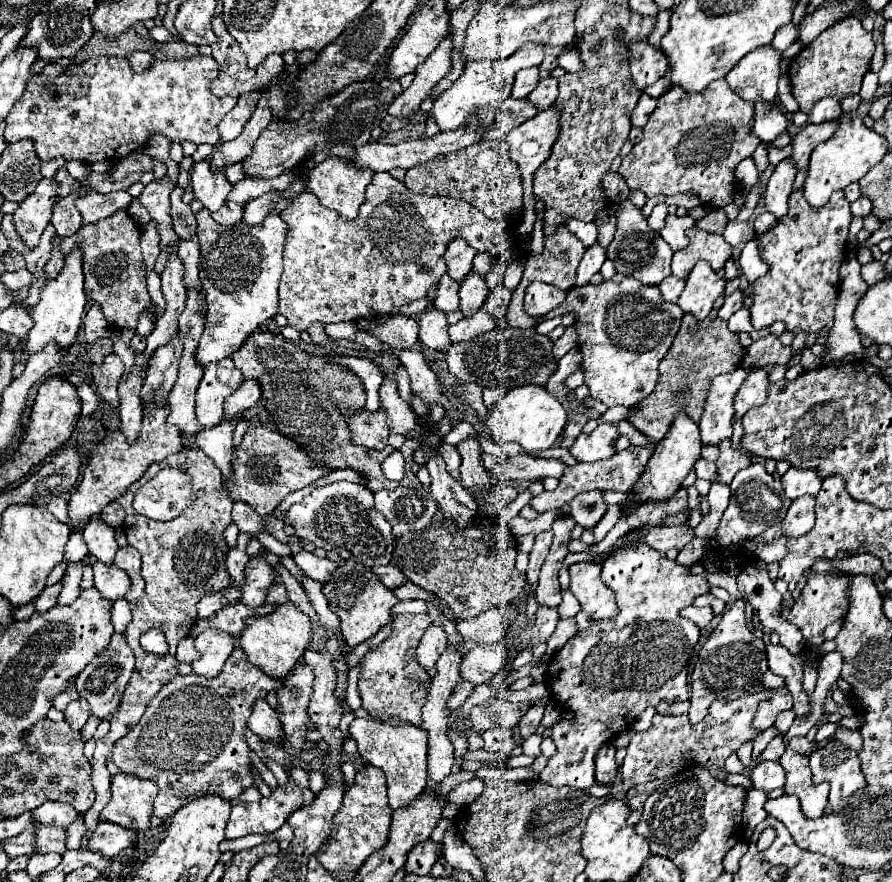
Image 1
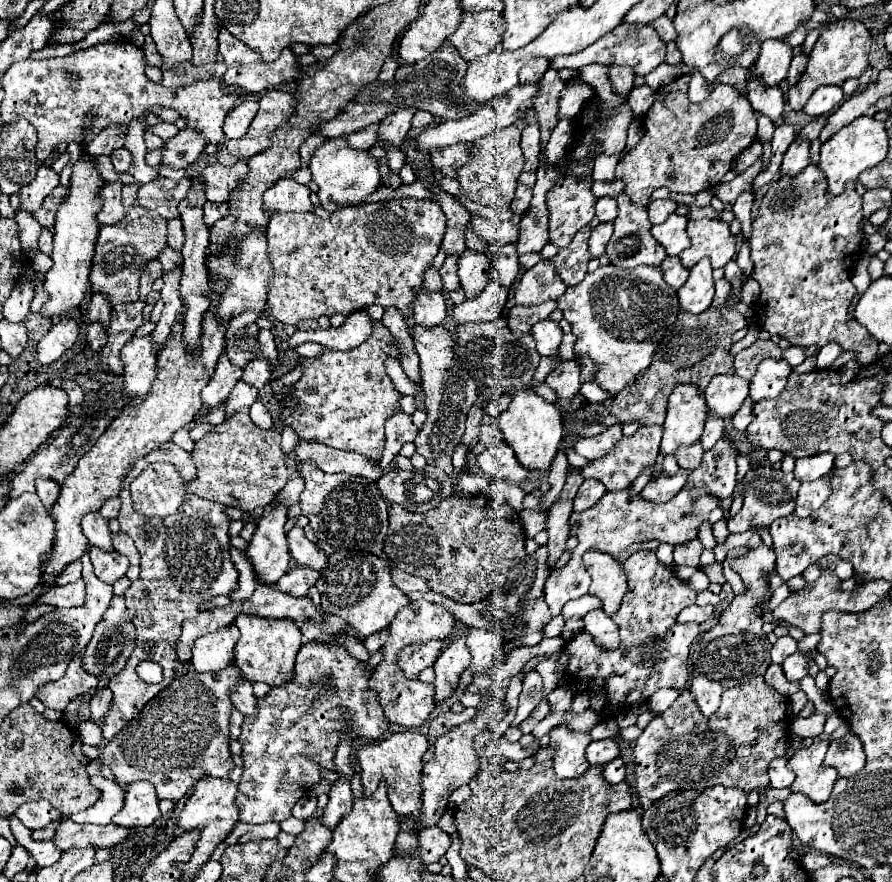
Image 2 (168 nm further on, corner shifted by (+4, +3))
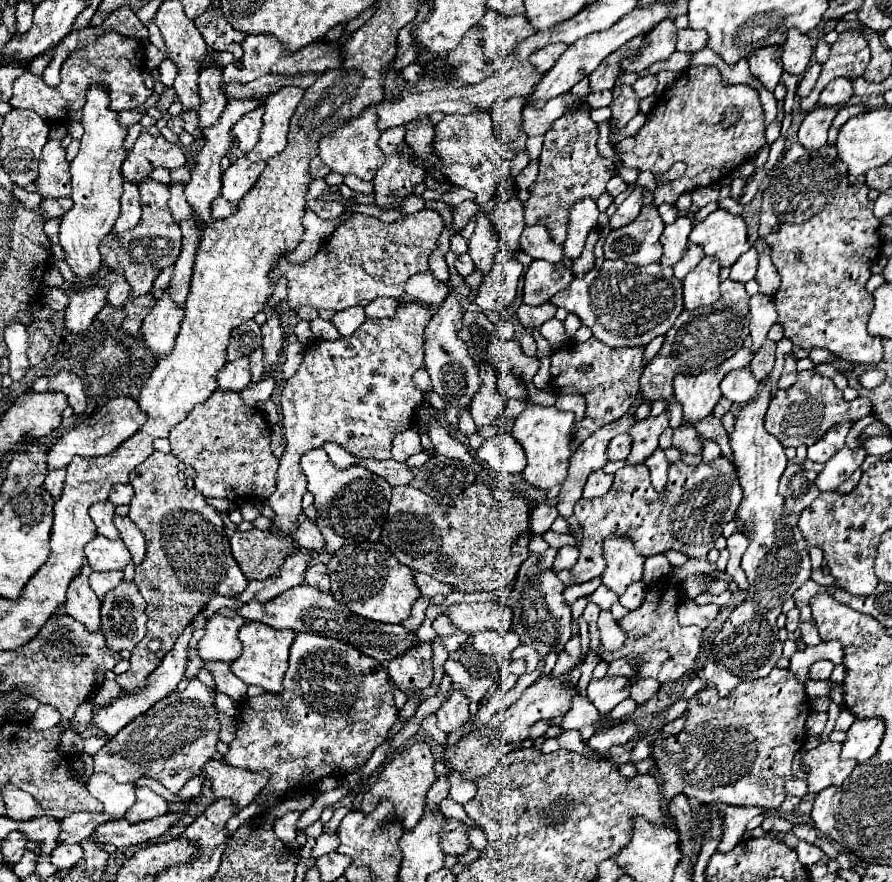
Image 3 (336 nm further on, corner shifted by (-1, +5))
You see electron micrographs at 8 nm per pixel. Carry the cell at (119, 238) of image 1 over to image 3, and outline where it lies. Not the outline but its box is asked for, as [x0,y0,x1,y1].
[99,178,181,296]

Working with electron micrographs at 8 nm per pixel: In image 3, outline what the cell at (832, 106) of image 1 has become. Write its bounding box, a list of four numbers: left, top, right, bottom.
[819,78,853,108]

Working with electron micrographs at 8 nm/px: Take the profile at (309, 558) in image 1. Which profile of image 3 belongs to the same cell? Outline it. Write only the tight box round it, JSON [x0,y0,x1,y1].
[295,520,325,552]

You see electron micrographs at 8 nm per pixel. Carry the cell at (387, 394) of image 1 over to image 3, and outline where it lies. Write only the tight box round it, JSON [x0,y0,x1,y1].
[391,426,423,462]

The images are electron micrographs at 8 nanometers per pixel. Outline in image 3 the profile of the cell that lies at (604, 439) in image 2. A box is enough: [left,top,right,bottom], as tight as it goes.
[607,434,631,460]

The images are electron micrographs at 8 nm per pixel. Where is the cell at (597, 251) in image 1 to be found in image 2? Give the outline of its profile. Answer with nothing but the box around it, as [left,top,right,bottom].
[590,222,614,258]

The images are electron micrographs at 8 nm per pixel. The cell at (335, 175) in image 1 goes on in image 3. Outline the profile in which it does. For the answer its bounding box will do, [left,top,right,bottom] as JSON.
[319,106,385,182]

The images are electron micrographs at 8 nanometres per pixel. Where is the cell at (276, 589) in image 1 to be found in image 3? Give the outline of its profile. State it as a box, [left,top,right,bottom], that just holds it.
[303,564,329,592]

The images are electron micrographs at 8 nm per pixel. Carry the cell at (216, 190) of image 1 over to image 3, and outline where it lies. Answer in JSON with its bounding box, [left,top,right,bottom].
[221,158,265,202]

